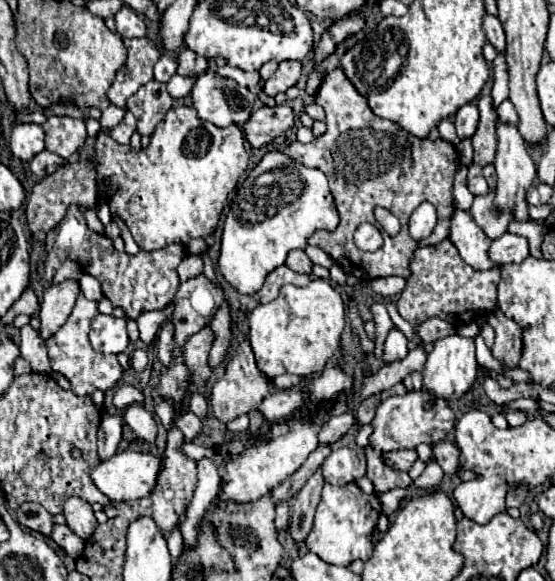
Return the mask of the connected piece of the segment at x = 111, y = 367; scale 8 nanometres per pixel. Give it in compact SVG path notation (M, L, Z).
M80 293L78 301L76 301L76 307L70 313L68 321L50 339L46 339L52 369L62 373L72 383L72 391L76 395L90 395L96 389L108 391L122 377L122 367L120 367L120 363L116 361L114 355L104 355L104 353L98 353L90 347L88 331L90 331L90 319L94 319L94 315L98 315L98 303L86 299Z

